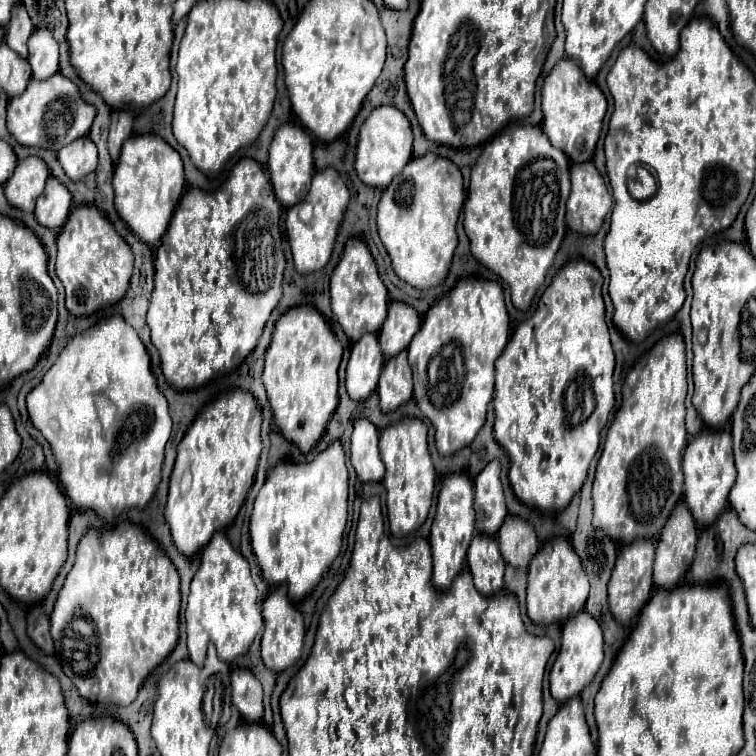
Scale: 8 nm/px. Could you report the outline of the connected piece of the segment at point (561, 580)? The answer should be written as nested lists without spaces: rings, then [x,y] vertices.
[[[564,537],[550,539],[540,553],[530,561],[528,567],[528,595],[526,595],[526,611],[532,623],[550,625],[564,623],[584,611],[584,603],[588,599],[588,575],[580,565],[580,557],[572,549],[570,541]]]

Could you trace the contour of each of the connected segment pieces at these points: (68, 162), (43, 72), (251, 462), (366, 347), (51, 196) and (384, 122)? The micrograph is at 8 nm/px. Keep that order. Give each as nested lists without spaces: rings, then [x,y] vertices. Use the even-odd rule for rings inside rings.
[[[80,137],[80,139],[64,145],[56,153],[56,157],[72,181],[84,179],[88,173],[92,173],[96,169],[96,163],[98,163],[96,145],[92,143],[90,137]]]
[[[36,29],[28,41],[28,61],[34,79],[48,79],[58,73],[58,43],[48,29]]]
[[[234,389],[208,403],[180,441],[164,515],[174,545],[184,557],[200,553],[218,529],[232,525],[236,519],[254,483],[262,453],[260,425],[262,413],[256,399],[248,391]]]
[[[364,333],[358,343],[352,347],[352,355],[346,369],[346,389],[348,395],[356,401],[364,401],[370,393],[376,391],[376,381],[380,369],[384,367],[384,357],[380,353],[378,335]]]
[[[50,177],[46,181],[46,189],[42,193],[42,199],[36,201],[34,217],[38,219],[38,223],[42,227],[58,233],[70,213],[70,207],[72,207],[70,191],[56,177]]]
[[[394,105],[374,109],[364,121],[356,149],[356,173],[362,183],[372,187],[388,187],[412,157],[412,127],[406,115]]]

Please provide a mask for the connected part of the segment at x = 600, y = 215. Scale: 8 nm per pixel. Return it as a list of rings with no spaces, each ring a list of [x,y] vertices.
[[[592,161],[570,167],[572,191],[566,205],[566,223],[580,235],[596,235],[606,213],[612,209],[612,197]]]

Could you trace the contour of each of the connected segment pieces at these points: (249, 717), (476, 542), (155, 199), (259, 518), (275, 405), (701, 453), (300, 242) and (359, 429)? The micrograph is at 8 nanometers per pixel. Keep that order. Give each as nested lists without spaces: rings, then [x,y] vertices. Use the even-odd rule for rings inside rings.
[[[250,669],[232,671],[232,703],[244,717],[244,721],[258,723],[262,719],[262,685]]]
[[[476,535],[468,549],[468,567],[474,585],[484,595],[494,595],[504,589],[504,559],[494,537]]]
[[[134,135],[124,143],[114,169],[114,207],[128,227],[148,245],[158,245],[184,193],[184,163],[180,153],[158,135]]]
[[[338,441],[328,445],[328,449],[316,455],[316,459],[310,463],[280,461],[268,471],[268,479],[256,497],[254,511],[250,517],[252,551],[256,555],[264,581],[270,587],[284,585],[292,603],[306,597],[320,583],[322,575],[330,569],[330,565],[340,553],[348,515],[348,471],[344,461],[346,455]]]
[[[292,307],[276,321],[272,343],[266,353],[262,383],[268,393],[276,427],[302,453],[310,453],[320,441],[338,407],[340,359],[342,345],[314,307]]]
[[[704,429],[700,435],[696,435],[686,447],[682,469],[684,469],[684,499],[688,503],[688,509],[696,517],[698,525],[712,525],[712,521],[716,521],[716,517],[720,517],[720,513],[728,507],[728,493],[736,479],[730,431]]]
[[[324,169],[324,171],[314,173],[312,187],[310,187],[304,203],[298,203],[298,205],[288,209],[288,213],[286,213],[286,233],[288,233],[288,239],[290,239],[294,265],[296,265],[298,273],[306,275],[306,273],[314,273],[314,271],[322,269],[328,263],[328,259],[332,255],[332,249],[334,249],[334,243],[336,243],[338,227],[340,227],[340,223],[344,219],[344,213],[348,209],[348,203],[350,203],[350,191],[348,191],[346,183],[342,181],[342,177],[336,169]],[[304,203],[308,203],[312,207],[312,217],[308,221],[304,221],[300,217],[300,209],[302,209]]]
[[[358,419],[354,423],[350,461],[362,483],[382,481],[384,463],[378,453],[378,431],[368,419]]]

